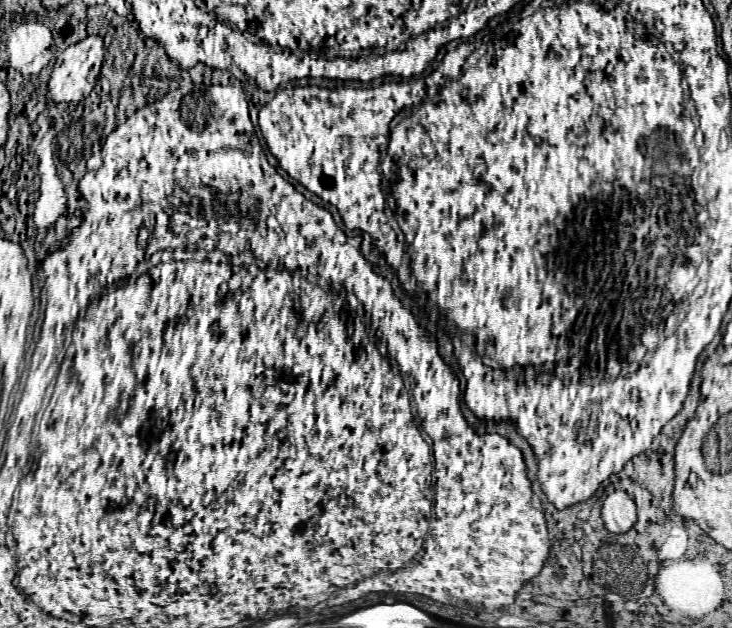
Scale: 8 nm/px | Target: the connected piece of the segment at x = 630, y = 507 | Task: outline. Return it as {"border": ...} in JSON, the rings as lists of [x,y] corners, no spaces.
{"border":[[[625,490],[611,492],[603,502],[601,518],[611,534],[625,534],[637,522],[635,500]]]}

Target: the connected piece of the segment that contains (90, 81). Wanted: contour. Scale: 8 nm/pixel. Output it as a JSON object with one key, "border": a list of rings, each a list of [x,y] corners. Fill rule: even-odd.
{"border":[[[87,36],[85,40],[81,40],[75,46],[69,46],[67,50],[61,52],[61,56],[55,62],[55,68],[51,72],[51,80],[49,80],[49,92],[47,96],[53,102],[79,102],[83,98],[89,96],[89,92],[93,90],[97,76],[101,72],[101,64],[103,64],[103,38],[101,36]]]}

